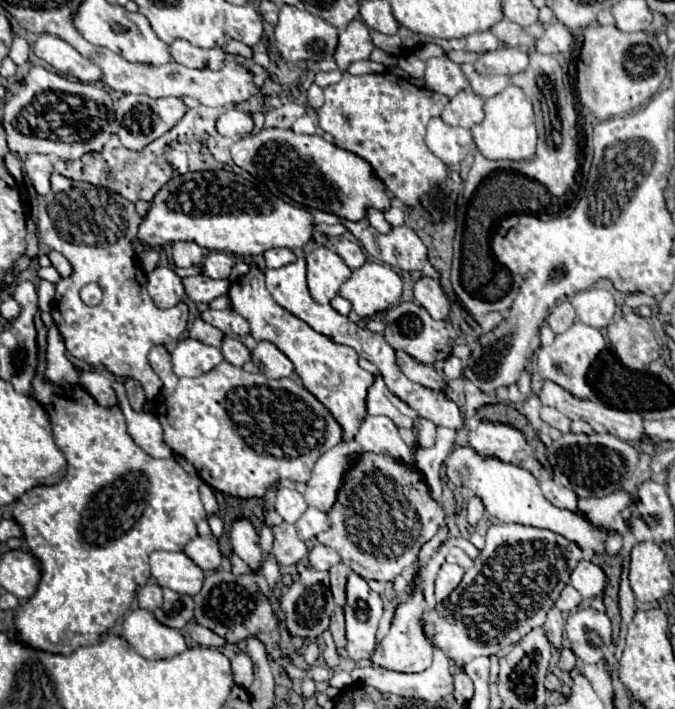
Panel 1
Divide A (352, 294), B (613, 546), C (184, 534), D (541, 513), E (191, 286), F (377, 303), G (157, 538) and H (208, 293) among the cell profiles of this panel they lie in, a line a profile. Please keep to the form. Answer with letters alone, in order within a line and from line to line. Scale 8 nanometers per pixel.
A F
B
C G
D
E H

